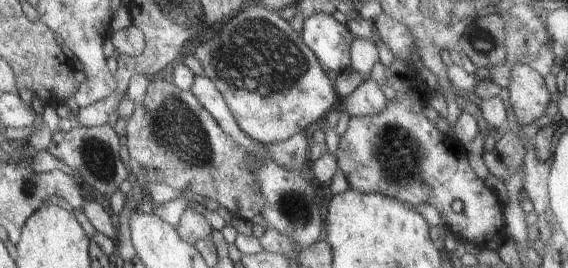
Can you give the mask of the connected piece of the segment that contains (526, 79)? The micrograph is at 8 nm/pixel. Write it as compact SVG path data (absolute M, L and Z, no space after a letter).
M514 64L510 68L506 107L510 108L519 125L529 124L546 112L551 98L543 77L526 64Z

